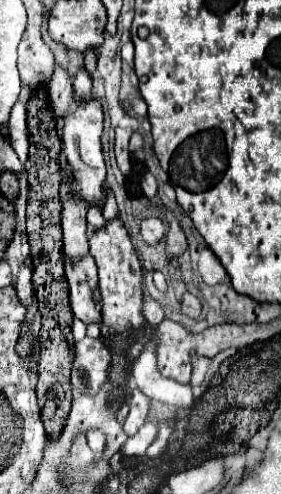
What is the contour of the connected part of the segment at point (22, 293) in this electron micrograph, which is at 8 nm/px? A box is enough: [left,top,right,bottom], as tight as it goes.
[17,266,31,306]

